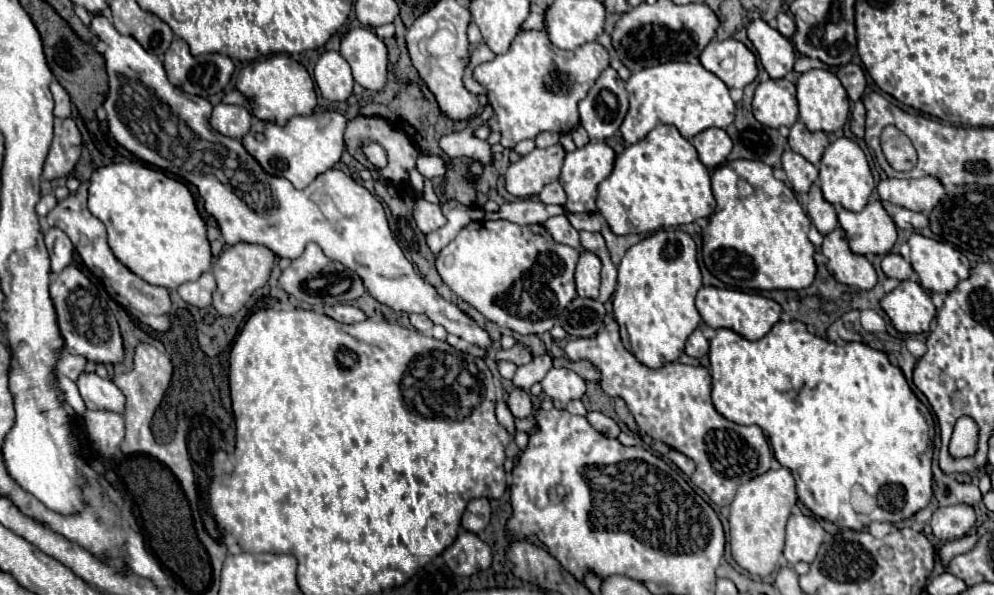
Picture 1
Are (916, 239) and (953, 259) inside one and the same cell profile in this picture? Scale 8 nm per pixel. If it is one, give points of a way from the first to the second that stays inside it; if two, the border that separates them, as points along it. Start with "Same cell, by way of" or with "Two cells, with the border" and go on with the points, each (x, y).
Same cell, by way of (947, 252)

